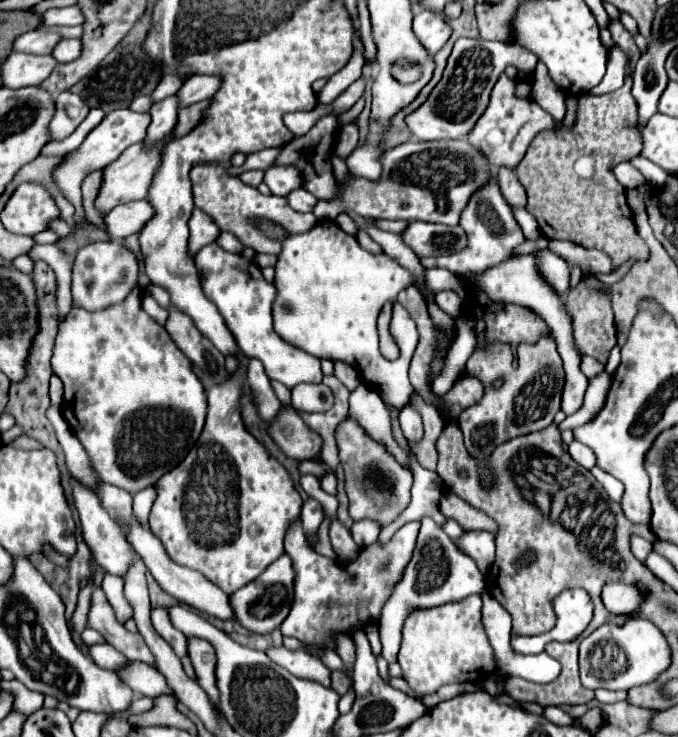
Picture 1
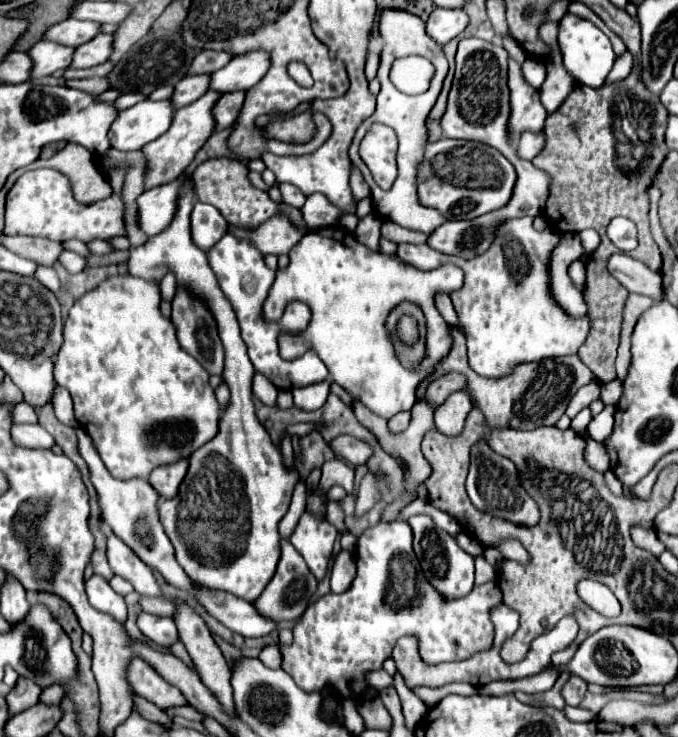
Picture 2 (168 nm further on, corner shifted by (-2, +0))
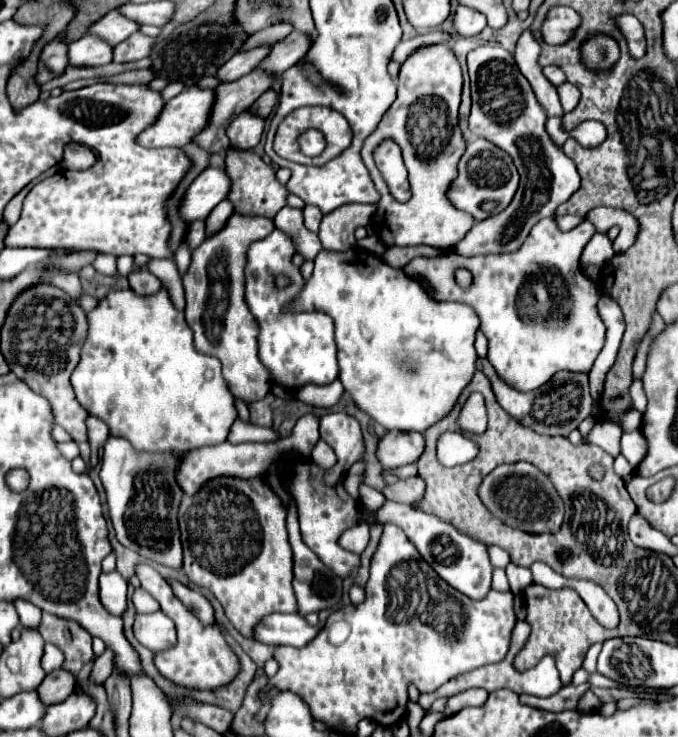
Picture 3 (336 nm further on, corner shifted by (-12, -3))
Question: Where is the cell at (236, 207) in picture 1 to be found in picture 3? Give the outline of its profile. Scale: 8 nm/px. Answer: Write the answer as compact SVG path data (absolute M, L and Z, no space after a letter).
M228 149L226 155L226 173L232 179L232 191L228 195L228 199L234 203L234 209L242 215L264 215L264 217L274 217L284 205L286 205L286 197L290 195L290 191L286 189L286 185L282 185L276 179L276 169L266 165L260 155L256 155L254 151L232 151Z

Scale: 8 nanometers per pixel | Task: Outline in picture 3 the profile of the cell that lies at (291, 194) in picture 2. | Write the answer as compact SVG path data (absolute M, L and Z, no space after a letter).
M306 205L306 209L304 209L304 225L306 225L308 229L312 229L314 233L318 233L320 219L322 219L320 209L314 207L314 205Z

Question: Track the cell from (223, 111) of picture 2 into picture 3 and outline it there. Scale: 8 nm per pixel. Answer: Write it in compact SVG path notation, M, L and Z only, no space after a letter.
M266 91L266 93L260 95L260 99L250 107L250 111L256 113L256 115L260 115L260 117L268 117L268 115L276 109L278 97L280 97L280 93L276 93L276 91Z

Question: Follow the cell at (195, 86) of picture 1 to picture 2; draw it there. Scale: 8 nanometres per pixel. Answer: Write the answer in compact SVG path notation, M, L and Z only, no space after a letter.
M250 52L236 56L222 70L210 74L210 88L216 92L234 92L252 88L268 70L270 60L266 52Z

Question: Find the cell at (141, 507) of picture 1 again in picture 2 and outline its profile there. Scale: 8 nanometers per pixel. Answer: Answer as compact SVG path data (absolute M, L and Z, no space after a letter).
M180 460L170 466L160 466L150 474L148 482L160 494L160 498L174 498L178 494L182 478L186 476L186 470L188 470L188 460Z

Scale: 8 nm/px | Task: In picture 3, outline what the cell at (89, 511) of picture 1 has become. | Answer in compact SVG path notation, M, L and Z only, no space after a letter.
M138 565L136 575L138 575L142 587L154 599L158 599L160 609L168 617L172 617L172 621L176 623L176 631L178 631L178 643L172 649L158 651L154 655L158 673L162 677L166 677L168 681L172 681L174 685L188 687L188 689L210 689L212 691L212 689L232 683L240 671L240 661L238 661L238 655L226 643L218 623L216 621L212 625L200 623L200 619L196 619L196 615L190 609L186 609L182 605L182 601L172 593L170 583L158 571L154 571L150 565Z

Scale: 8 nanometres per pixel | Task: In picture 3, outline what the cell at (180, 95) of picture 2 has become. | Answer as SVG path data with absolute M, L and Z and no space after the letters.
M260 45L260 47L248 49L248 51L236 53L228 63L224 63L220 67L220 71L216 73L216 77L222 83L230 83L230 81L240 79L242 75L248 75L248 71L256 69L270 55L270 49L272 49L270 45Z

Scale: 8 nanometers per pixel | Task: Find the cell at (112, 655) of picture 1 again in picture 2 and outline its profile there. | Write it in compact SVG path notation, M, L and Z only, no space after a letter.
M138 656L130 660L130 664L126 668L126 678L138 696L148 698L162 710L168 706L188 704L178 688L170 686L162 676L158 676L158 672L148 662L144 662Z

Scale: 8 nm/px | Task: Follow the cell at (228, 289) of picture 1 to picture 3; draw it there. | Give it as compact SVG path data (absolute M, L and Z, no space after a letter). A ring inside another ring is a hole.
M276 229L266 239L252 243L246 265L246 303L260 325L260 335L258 335L260 359L270 369L272 381L284 385L288 391L296 391L306 383L322 385L338 379L332 317L320 311L301 313L286 311L286 305L292 303L304 287L302 273L292 263L294 253L296 245L290 239L290 235ZM280 273L292 279L292 285L288 289L278 289L274 285L274 279Z

